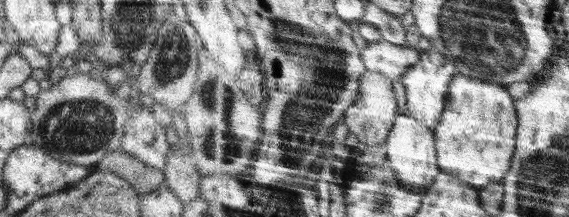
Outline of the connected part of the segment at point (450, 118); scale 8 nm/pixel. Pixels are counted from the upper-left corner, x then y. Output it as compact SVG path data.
M458 74L451 84L450 96L447 98L447 109L436 130L436 142L439 147L439 165L442 171L448 172L474 187L482 190L490 183L498 183L511 172L518 149L520 115L514 95L504 83L486 81L470 75Z

